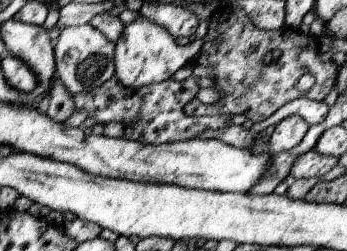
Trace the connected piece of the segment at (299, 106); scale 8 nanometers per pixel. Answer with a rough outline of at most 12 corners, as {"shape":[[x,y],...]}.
{"shape":[[301,97],[282,106],[270,118],[254,123],[253,132],[265,130],[298,114],[310,127],[321,124],[330,106]]}

